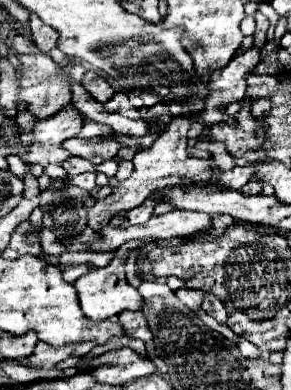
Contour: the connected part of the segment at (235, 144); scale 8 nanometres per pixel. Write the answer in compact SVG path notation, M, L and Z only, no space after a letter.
M248 76L246 80L248 80L248 92L246 92L248 102L242 106L238 114L234 114L238 126L228 126L226 122L220 122L214 124L208 134L210 142L224 142L234 158L242 158L244 152L250 152L256 148L256 144L262 144L254 142L254 120L250 114L250 102L254 100L254 76Z

